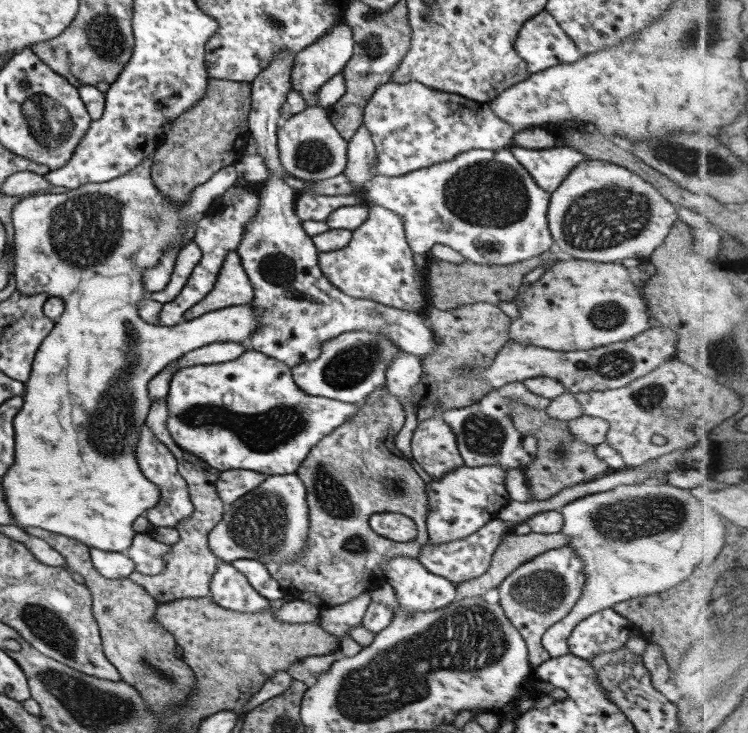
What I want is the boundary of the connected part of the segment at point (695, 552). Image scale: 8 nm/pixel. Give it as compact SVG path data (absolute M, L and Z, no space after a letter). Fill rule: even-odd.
M647 482L635 485L617 485L614 489L584 495L569 502L558 511L564 519L560 534L569 537L572 547L584 561L585 585L582 596L574 608L560 621L555 622L542 635L541 645L552 658L569 653L568 637L576 625L595 612L612 609L617 602L631 598L648 596L664 592L685 578L688 578L697 566L717 563L718 556L726 548L726 534L732 524L730 518L719 510L710 510L710 504L704 504L708 510L702 510L702 504L690 494L689 489L676 488L668 483ZM722 517L729 521L729 528Z

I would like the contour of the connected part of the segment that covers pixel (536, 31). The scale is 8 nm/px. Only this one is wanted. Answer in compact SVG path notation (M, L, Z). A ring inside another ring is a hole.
M546 10L540 11L530 20L527 20L517 35L518 38L515 40L516 53L526 62L530 73L540 73L541 70L559 64L572 64L583 56L576 47L576 43L560 28L556 19Z

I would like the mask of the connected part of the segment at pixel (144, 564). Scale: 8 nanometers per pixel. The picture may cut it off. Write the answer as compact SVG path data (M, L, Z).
M136 533L126 554L134 561L136 571L154 576L164 570L163 554L168 551L171 551L170 544L158 542L151 535Z

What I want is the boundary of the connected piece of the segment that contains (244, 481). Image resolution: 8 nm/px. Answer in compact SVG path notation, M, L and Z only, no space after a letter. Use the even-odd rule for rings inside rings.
M234 469L221 471L215 483L220 498L228 508L245 492L264 482L266 477L267 474L257 473L256 471Z

